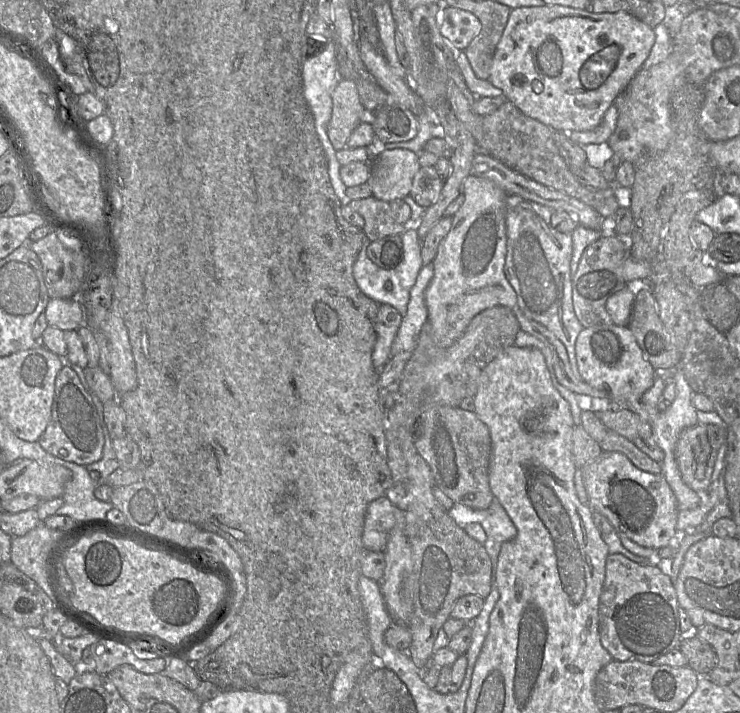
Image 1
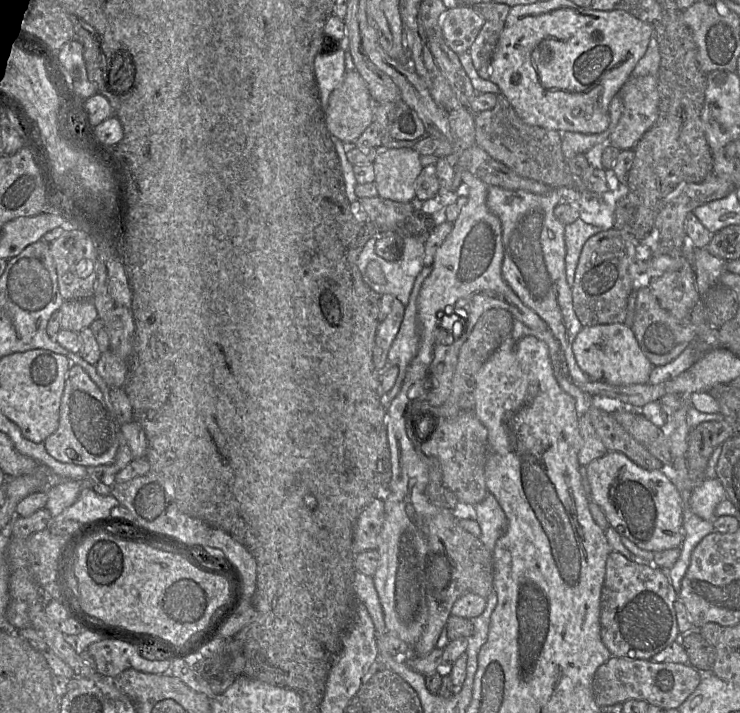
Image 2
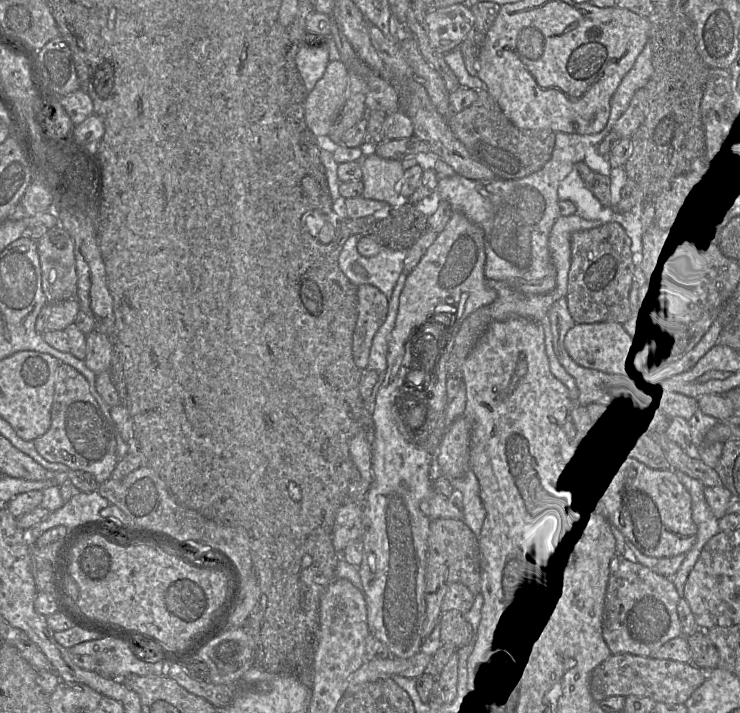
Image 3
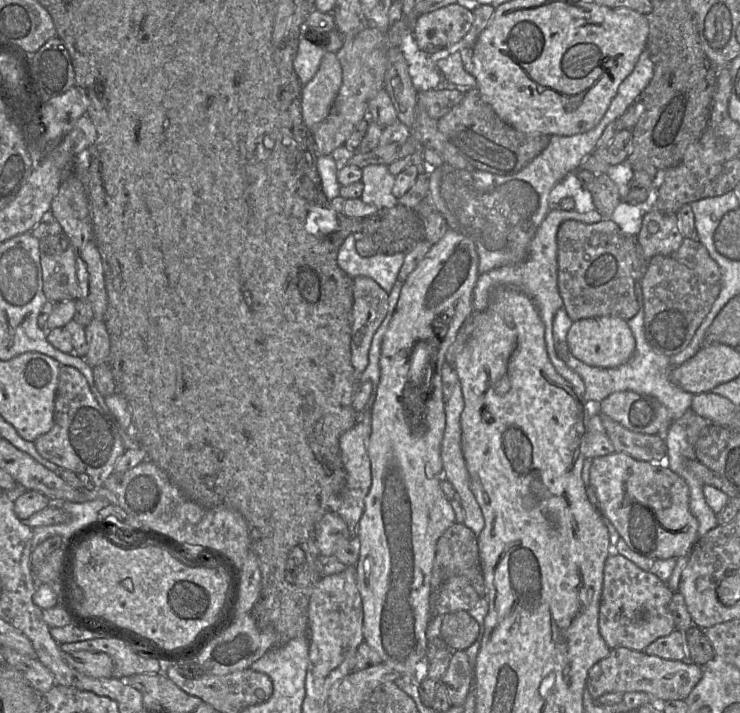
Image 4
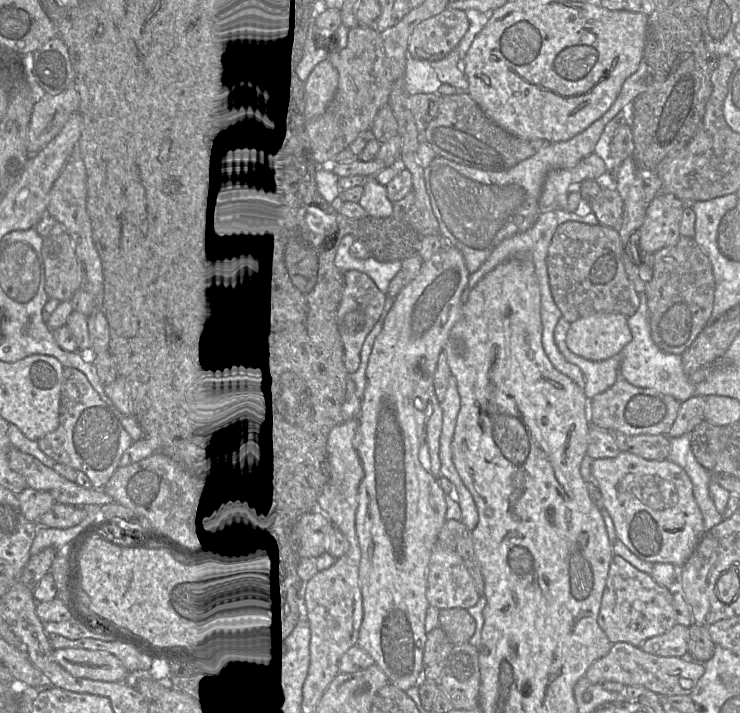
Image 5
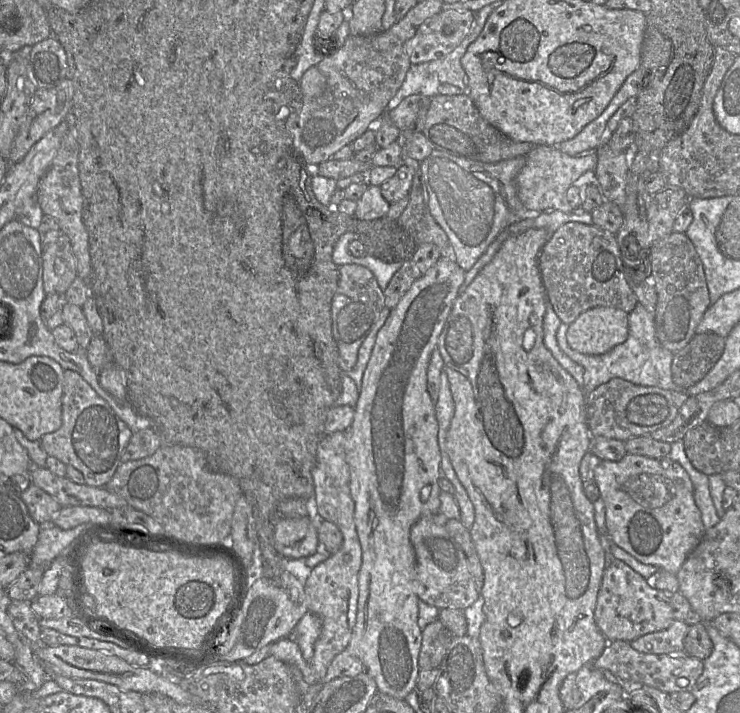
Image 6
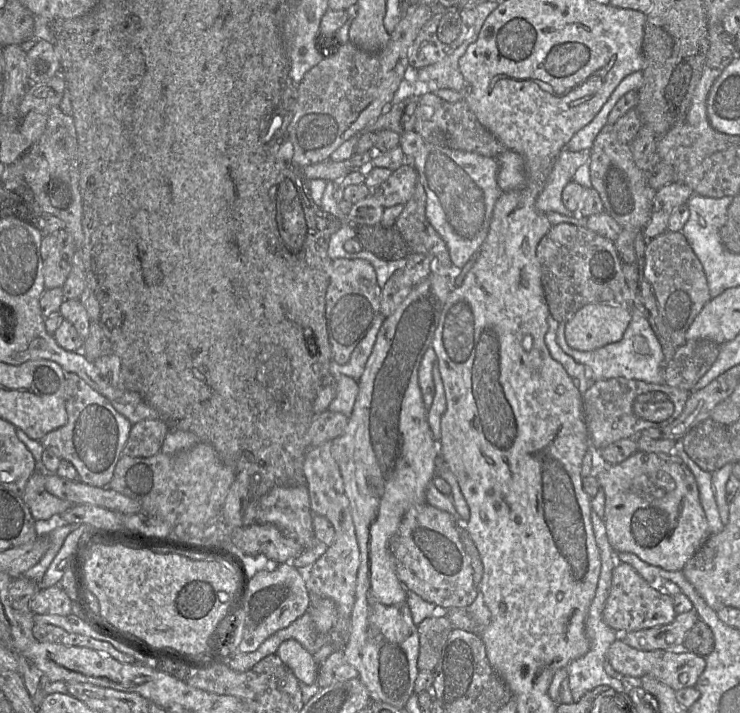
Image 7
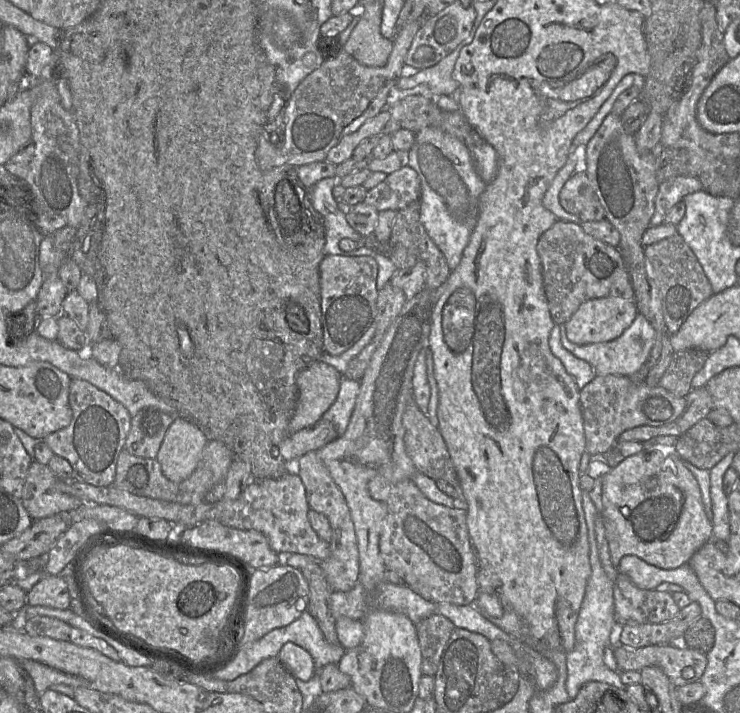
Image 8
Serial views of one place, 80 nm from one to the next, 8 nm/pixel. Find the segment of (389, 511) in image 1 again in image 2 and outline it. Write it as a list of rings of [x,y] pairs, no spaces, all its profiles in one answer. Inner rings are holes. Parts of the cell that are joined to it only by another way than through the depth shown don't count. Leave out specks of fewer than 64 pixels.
[[[375,498],[358,516],[353,533],[353,552],[376,550],[378,535],[385,519],[384,500]]]

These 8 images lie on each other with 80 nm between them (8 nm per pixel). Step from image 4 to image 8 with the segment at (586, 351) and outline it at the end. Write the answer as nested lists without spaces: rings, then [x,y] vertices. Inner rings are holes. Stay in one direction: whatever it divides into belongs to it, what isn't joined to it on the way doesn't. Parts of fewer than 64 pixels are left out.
[[[618,297],[582,303],[565,324],[569,341],[586,345],[618,338],[638,314],[634,300]]]

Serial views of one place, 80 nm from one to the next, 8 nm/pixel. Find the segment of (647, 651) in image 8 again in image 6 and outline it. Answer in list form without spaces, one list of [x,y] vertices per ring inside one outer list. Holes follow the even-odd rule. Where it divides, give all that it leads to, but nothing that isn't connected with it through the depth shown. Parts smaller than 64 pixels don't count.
[[[624,640],[608,643],[603,654],[591,663],[600,670],[609,670],[624,681],[640,682],[668,693],[692,692],[696,681],[704,669],[702,660],[681,654],[646,654],[634,649]]]

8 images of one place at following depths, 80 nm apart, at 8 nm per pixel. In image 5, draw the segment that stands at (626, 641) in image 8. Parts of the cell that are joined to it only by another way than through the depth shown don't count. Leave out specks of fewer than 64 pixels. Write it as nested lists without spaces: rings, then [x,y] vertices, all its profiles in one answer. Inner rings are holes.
[[[676,623],[668,632],[647,639],[640,645],[643,651],[662,657],[688,657],[689,627]]]

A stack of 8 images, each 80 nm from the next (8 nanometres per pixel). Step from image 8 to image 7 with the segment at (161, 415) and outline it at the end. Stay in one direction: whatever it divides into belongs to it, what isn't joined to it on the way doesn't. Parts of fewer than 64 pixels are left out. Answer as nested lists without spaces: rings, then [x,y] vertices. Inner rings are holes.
[[[145,419],[132,425],[123,454],[131,457],[151,457],[160,452],[168,426],[160,419]]]

